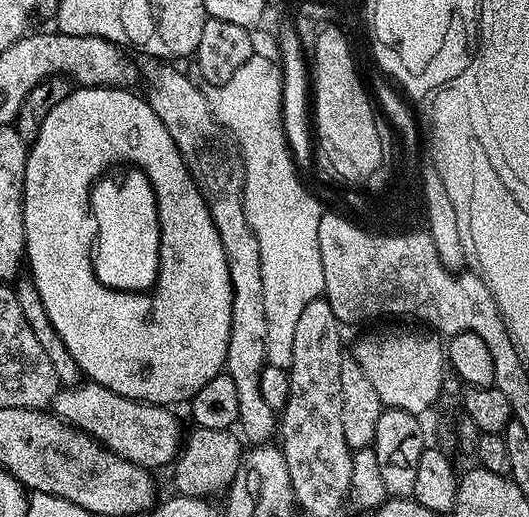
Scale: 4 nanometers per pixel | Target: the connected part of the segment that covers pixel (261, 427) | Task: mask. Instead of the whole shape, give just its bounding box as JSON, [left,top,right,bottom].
[139,61,279,445]

